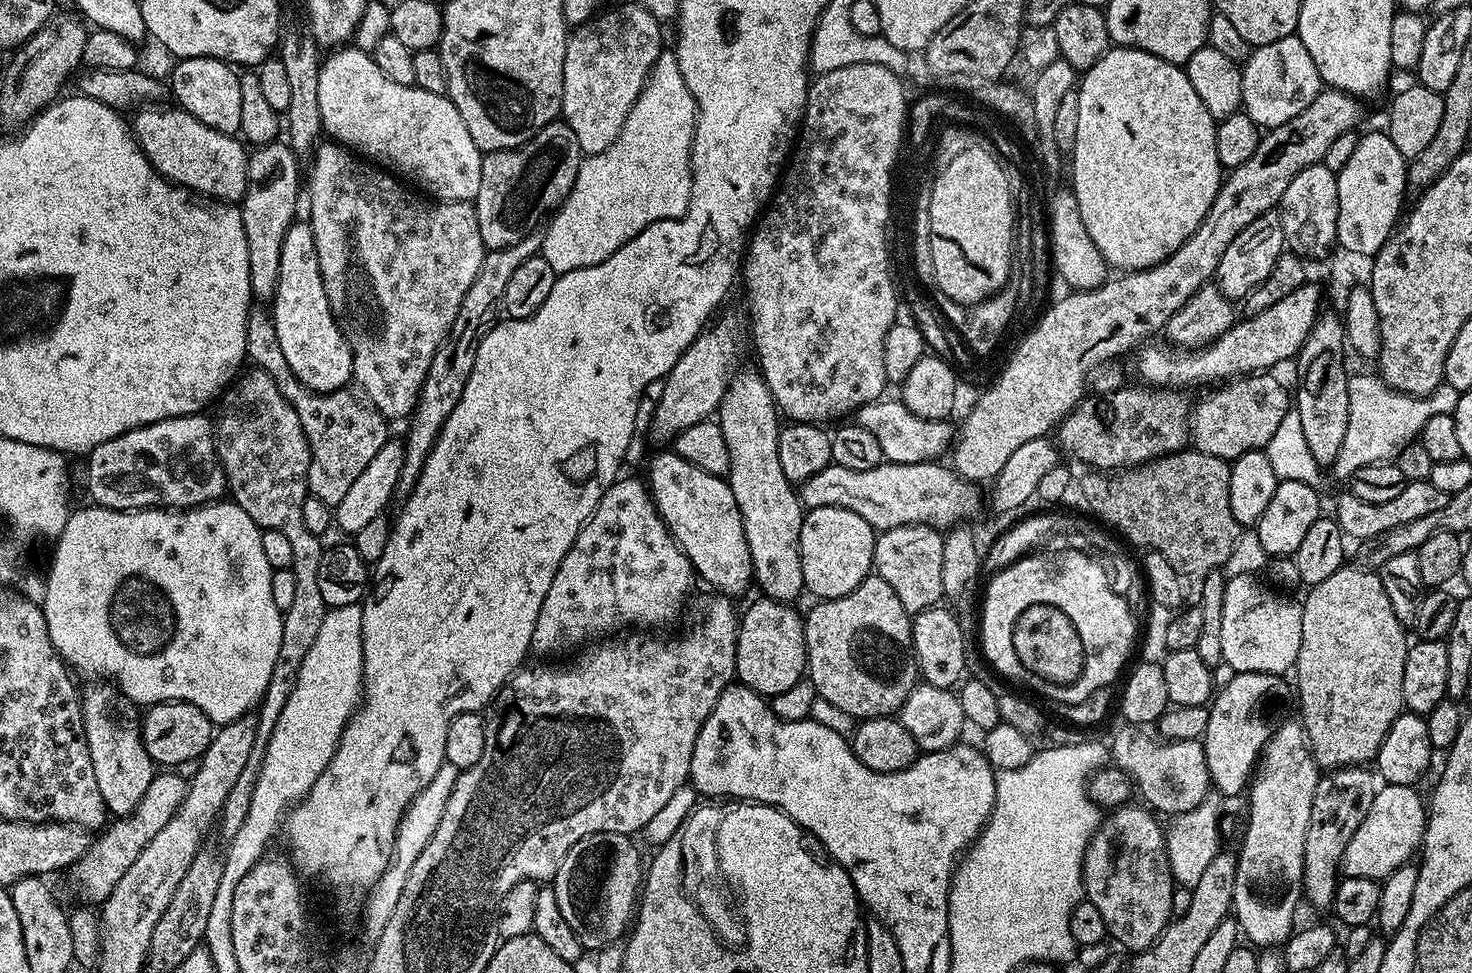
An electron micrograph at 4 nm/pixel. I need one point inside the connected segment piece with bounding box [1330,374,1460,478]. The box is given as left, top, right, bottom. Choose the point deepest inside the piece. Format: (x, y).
(1382, 422)

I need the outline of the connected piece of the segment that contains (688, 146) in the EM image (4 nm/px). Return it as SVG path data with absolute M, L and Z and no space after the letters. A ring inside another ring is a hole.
M672 50L661 51L618 138L614 138L614 142L604 152L585 155L581 159L578 178L574 178L570 194L547 221L548 229L543 229L542 254L557 274L598 266L598 262L610 258L614 250L646 230L646 226L659 220L678 220L688 213L692 193L692 139L695 129L696 100L686 86L686 78L682 78L682 70L678 70L676 53Z

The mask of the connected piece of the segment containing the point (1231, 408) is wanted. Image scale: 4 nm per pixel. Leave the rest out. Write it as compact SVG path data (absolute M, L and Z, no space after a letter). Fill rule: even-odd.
M1248 374L1225 383L1212 392L1190 413L1190 440L1195 451L1229 462L1247 452L1267 449L1274 430L1290 410L1290 392L1272 374Z

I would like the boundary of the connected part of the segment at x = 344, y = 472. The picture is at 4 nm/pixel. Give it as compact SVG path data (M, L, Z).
M252 310L248 313L246 356L249 361L252 360L251 363L255 367L261 368L263 372L270 374L270 378L274 378L274 382L278 386L278 390L282 390L286 402L290 402L290 406L294 406L294 410L298 414L298 422L302 422L302 430L306 434L312 455L308 467L308 491L310 495L330 506L338 505L349 492L350 486L357 481L362 470L373 461L374 454L382 450L383 444L390 439L389 421L385 420L384 415L377 408L373 408L371 404L361 399L355 391L352 391L353 393L348 392L349 390L312 392L302 382L298 382L294 370L290 370L290 362L286 362L286 357L282 355L282 346L278 346L276 327L267 311L256 312L256 310Z

